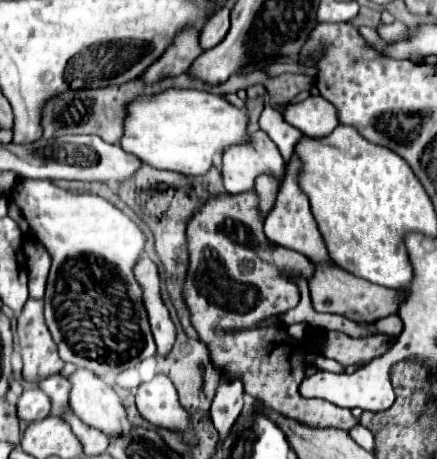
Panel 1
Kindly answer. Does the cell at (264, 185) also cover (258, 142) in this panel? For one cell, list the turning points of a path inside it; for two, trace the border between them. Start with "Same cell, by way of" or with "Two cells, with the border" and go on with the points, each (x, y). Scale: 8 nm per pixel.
Two cells, with the border (253, 191), (253, 186), (256, 182), (257, 176), (270, 175), (275, 178), (280, 178), (284, 176)

